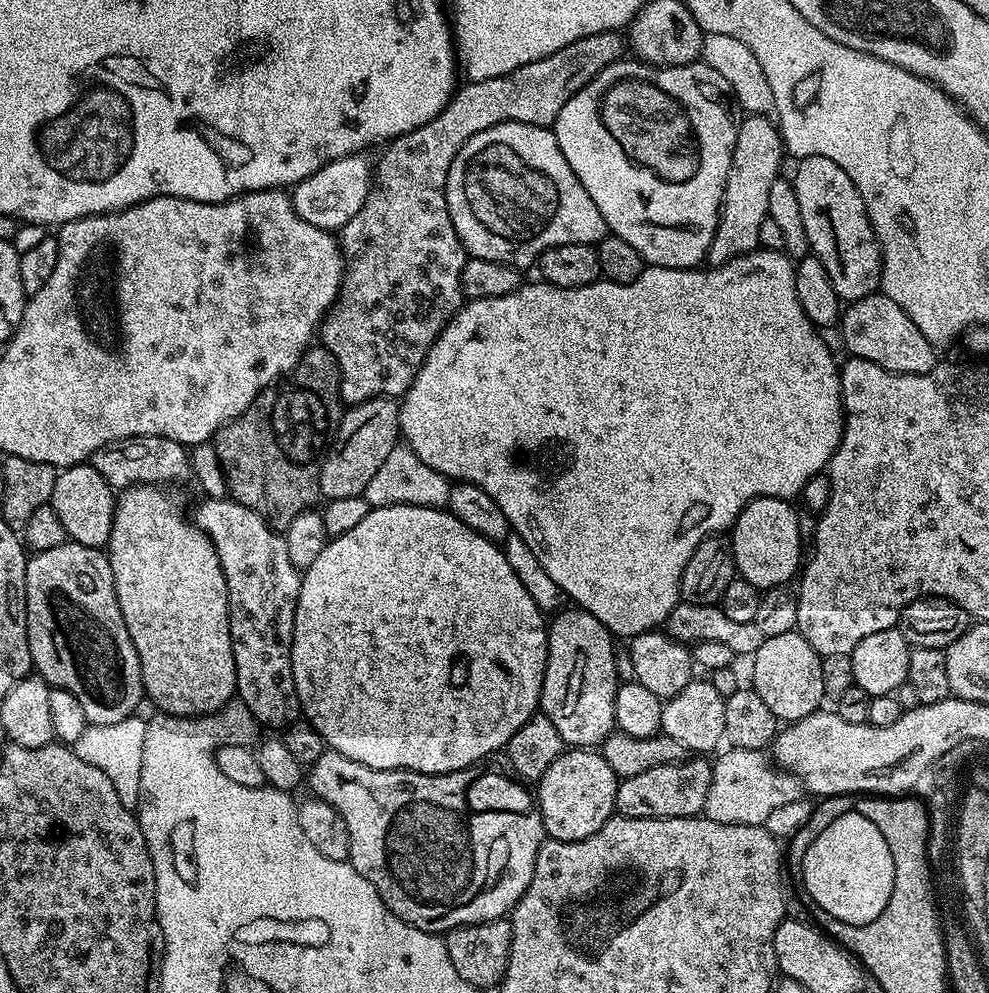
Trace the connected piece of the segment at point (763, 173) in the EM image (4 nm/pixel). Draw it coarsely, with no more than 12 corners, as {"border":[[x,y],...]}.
{"border":[[769,117],[736,129],[720,221],[719,266],[760,248],[786,149]]}

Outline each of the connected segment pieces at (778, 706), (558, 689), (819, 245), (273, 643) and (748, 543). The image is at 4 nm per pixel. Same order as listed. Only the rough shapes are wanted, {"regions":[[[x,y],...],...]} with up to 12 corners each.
{"regions":[[[799,632],[764,637],[750,687],[777,721],[826,700],[822,658]],[[557,611],[539,711],[565,745],[616,728],[614,637]],[[830,158],[791,177],[811,255],[841,301],[880,288],[862,194]],[[231,498],[201,499],[228,595],[236,696],[257,725],[301,715],[301,569]],[[757,496],[730,529],[739,579],[787,585],[802,564],[800,516]]]}

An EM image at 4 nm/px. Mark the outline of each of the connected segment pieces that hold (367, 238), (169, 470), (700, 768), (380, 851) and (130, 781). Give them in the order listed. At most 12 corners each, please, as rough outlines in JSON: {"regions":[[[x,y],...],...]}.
{"regions":[[[599,32],[457,87],[339,229],[319,343],[345,405],[403,397],[465,303],[458,150],[552,128],[621,59]],[[161,436],[110,442],[90,463],[113,490],[192,476],[189,449]],[[689,758],[617,783],[616,812],[701,815],[711,763]],[[504,758],[306,788],[391,912],[447,934],[507,917],[546,839]],[[148,720],[89,724],[74,750],[122,806],[140,802]]]}

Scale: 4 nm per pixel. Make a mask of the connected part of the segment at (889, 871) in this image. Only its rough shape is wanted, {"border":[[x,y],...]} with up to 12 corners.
{"border":[[849,810],[801,864],[803,891],[834,918],[869,924],[894,890],[878,826]]}

